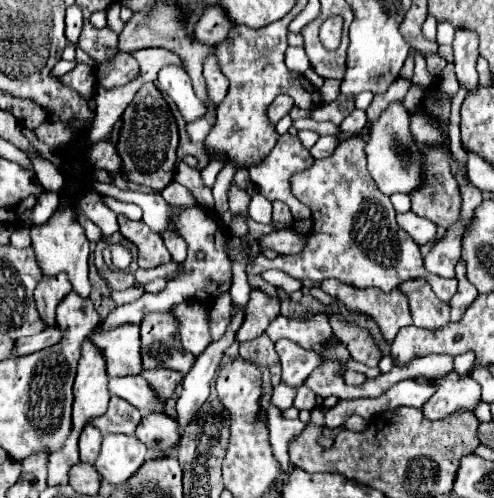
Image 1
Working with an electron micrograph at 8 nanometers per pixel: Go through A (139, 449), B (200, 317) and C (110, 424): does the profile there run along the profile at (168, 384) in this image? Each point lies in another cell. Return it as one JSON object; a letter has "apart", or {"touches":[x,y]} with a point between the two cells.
{"A":"apart","B":"apart","C":"apart"}

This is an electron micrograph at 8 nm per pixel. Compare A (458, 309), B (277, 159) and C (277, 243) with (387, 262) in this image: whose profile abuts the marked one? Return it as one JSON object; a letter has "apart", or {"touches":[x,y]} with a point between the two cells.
{"A":{"touches":[456,289]},"B":{"touches":[293,193]},"C":{"touches":[295,253]}}

